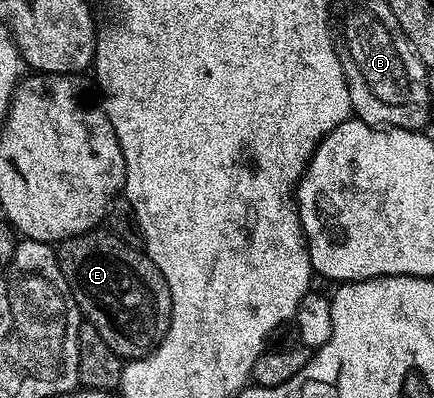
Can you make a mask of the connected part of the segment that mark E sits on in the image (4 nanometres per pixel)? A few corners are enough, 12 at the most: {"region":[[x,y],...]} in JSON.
{"region":[[108,229],[66,238],[57,263],[81,317],[123,360],[171,324],[148,254]]}

